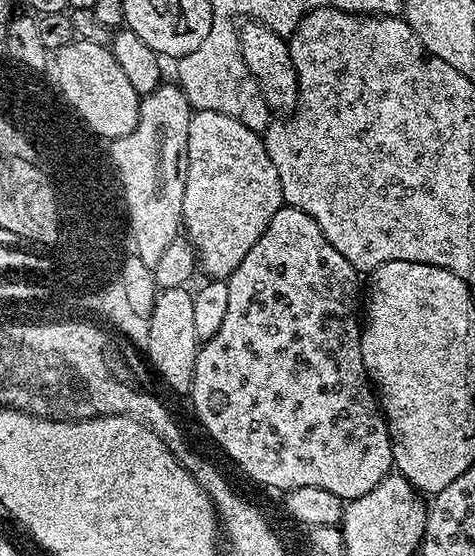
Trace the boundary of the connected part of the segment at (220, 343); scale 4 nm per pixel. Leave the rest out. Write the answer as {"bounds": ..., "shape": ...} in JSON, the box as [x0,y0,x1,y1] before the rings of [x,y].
{"bounds":[193,205,393,501],"shape":[[[282,205],[278,213],[268,223],[268,228],[258,237],[254,249],[242,257],[242,261],[232,274],[228,276],[228,296],[226,297],[226,313],[222,323],[210,338],[199,344],[194,361],[193,379],[196,380],[197,410],[194,419],[208,430],[208,435],[253,479],[264,487],[273,487],[277,493],[290,489],[302,489],[302,485],[311,488],[327,489],[345,501],[362,497],[362,493],[370,493],[378,481],[382,481],[393,470],[392,442],[388,436],[388,421],[384,418],[373,384],[368,378],[362,361],[360,348],[360,328],[358,322],[358,304],[362,299],[362,279],[356,267],[326,241],[322,229],[302,209]]]}

